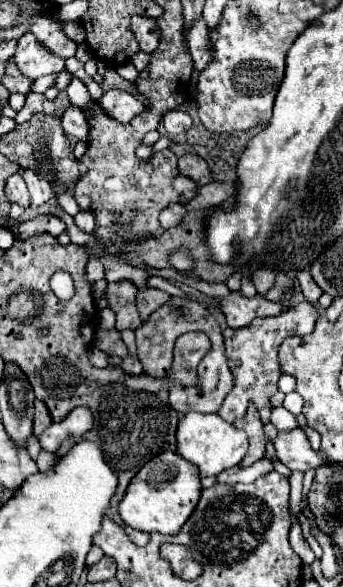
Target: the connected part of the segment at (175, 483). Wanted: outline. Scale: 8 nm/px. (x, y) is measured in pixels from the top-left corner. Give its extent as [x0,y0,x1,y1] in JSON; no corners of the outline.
[119,452,201,534]

